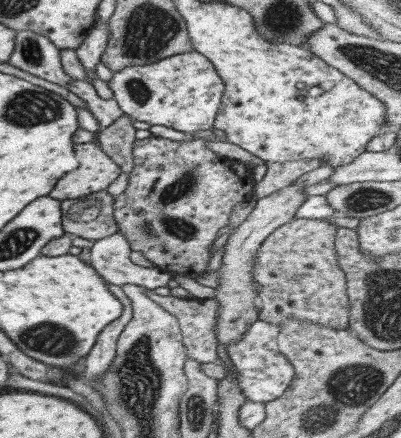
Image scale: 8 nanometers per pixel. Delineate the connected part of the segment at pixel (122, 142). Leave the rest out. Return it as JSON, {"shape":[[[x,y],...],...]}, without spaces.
{"shape":[[[121,115],[111,126],[99,131],[99,146],[109,155],[119,167],[121,172],[130,173],[134,167],[133,144],[135,126],[129,115]]]}

